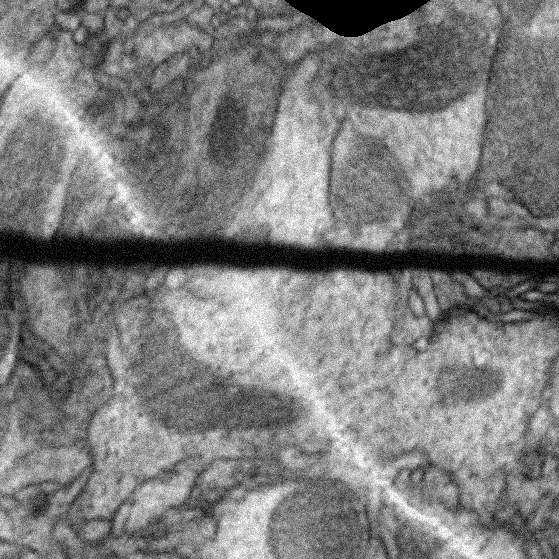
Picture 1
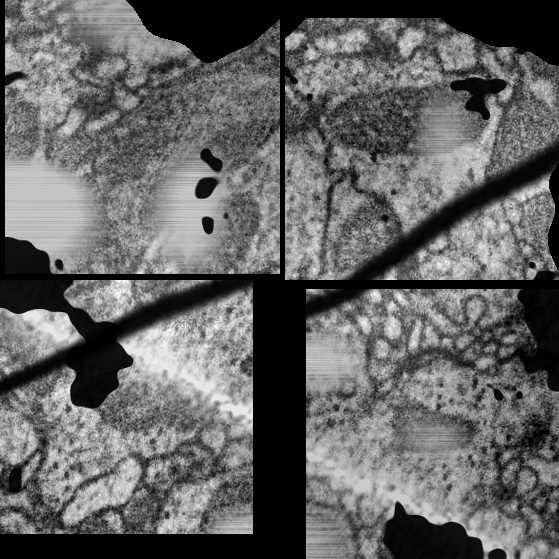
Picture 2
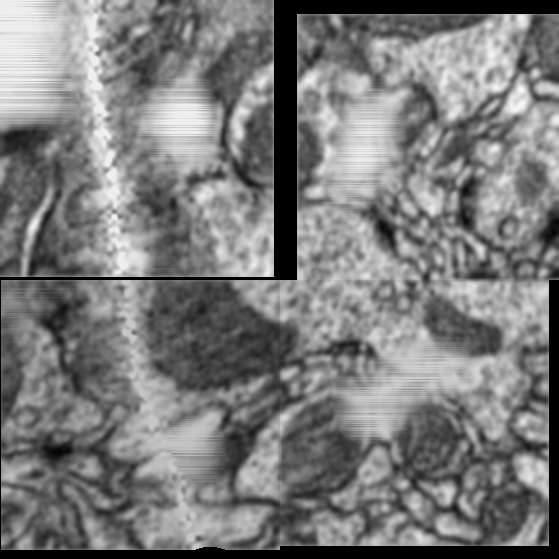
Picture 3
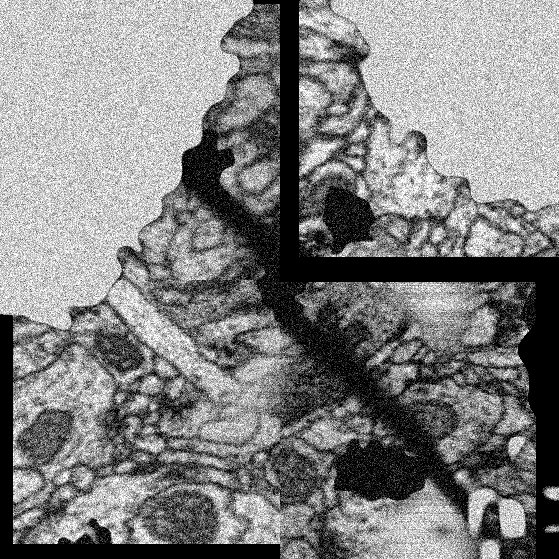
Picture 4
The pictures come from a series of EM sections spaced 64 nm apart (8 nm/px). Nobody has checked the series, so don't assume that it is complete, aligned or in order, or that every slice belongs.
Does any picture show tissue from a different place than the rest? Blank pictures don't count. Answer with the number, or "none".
4

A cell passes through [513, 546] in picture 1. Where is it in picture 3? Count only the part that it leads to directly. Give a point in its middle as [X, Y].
[541, 475]

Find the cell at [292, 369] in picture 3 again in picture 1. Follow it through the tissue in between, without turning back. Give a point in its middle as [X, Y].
[292, 460]

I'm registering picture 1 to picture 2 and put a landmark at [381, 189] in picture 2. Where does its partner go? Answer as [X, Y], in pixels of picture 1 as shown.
[372, 142]

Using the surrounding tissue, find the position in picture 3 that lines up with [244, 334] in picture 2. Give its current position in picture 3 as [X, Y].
[351, 287]

